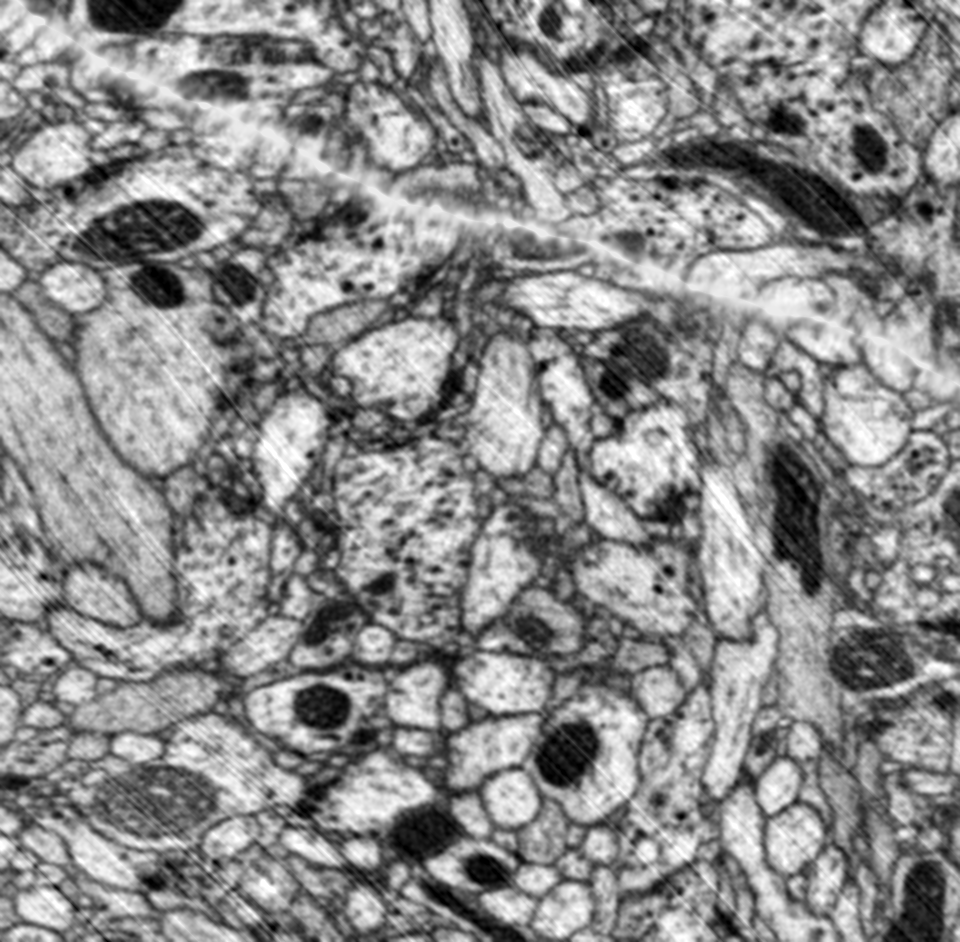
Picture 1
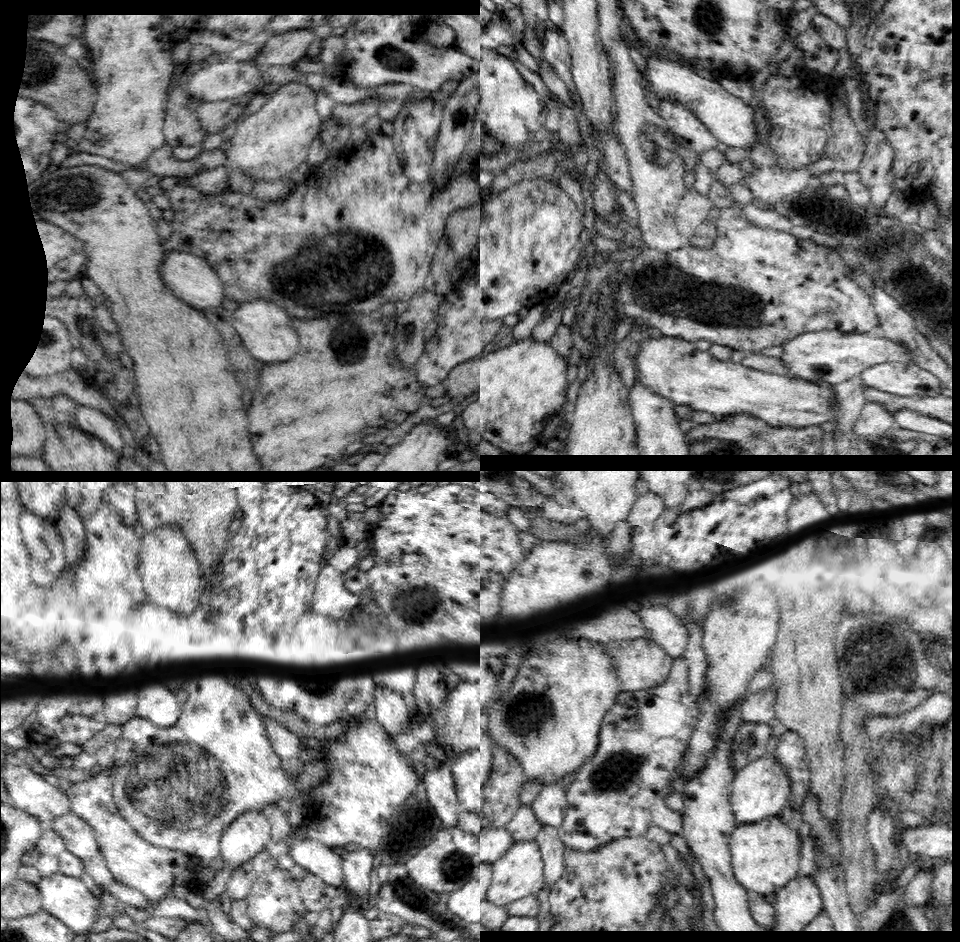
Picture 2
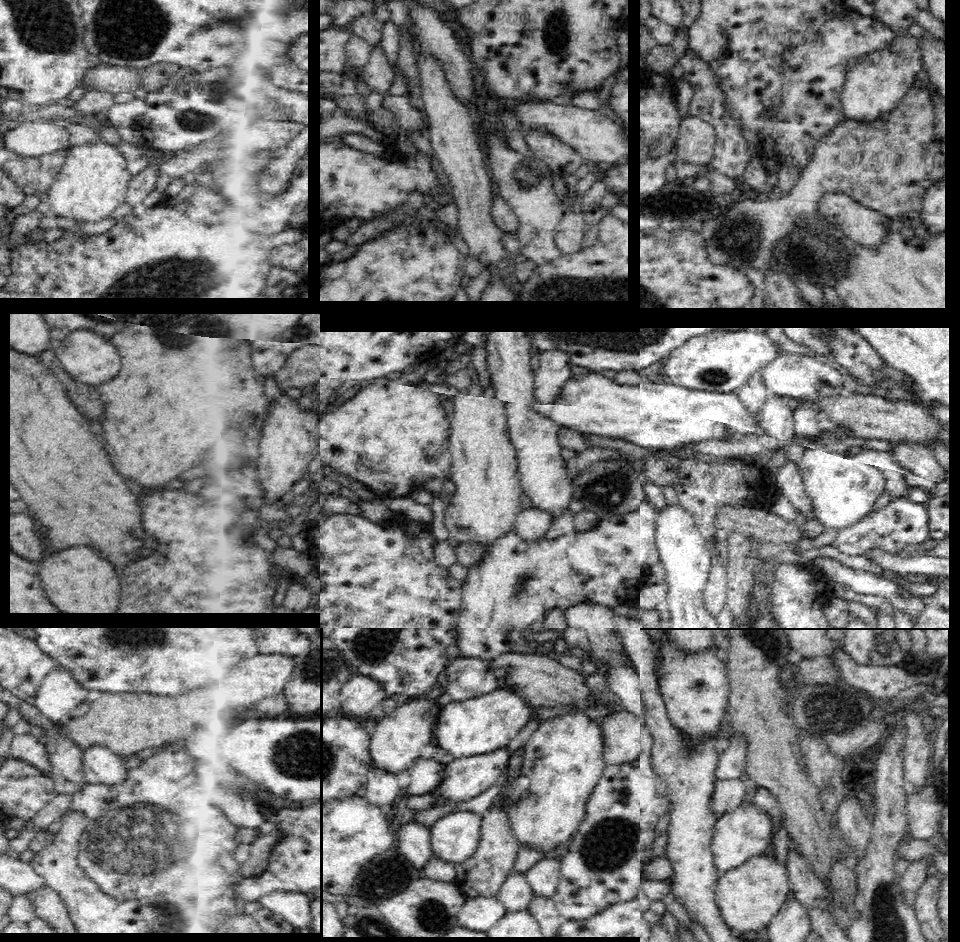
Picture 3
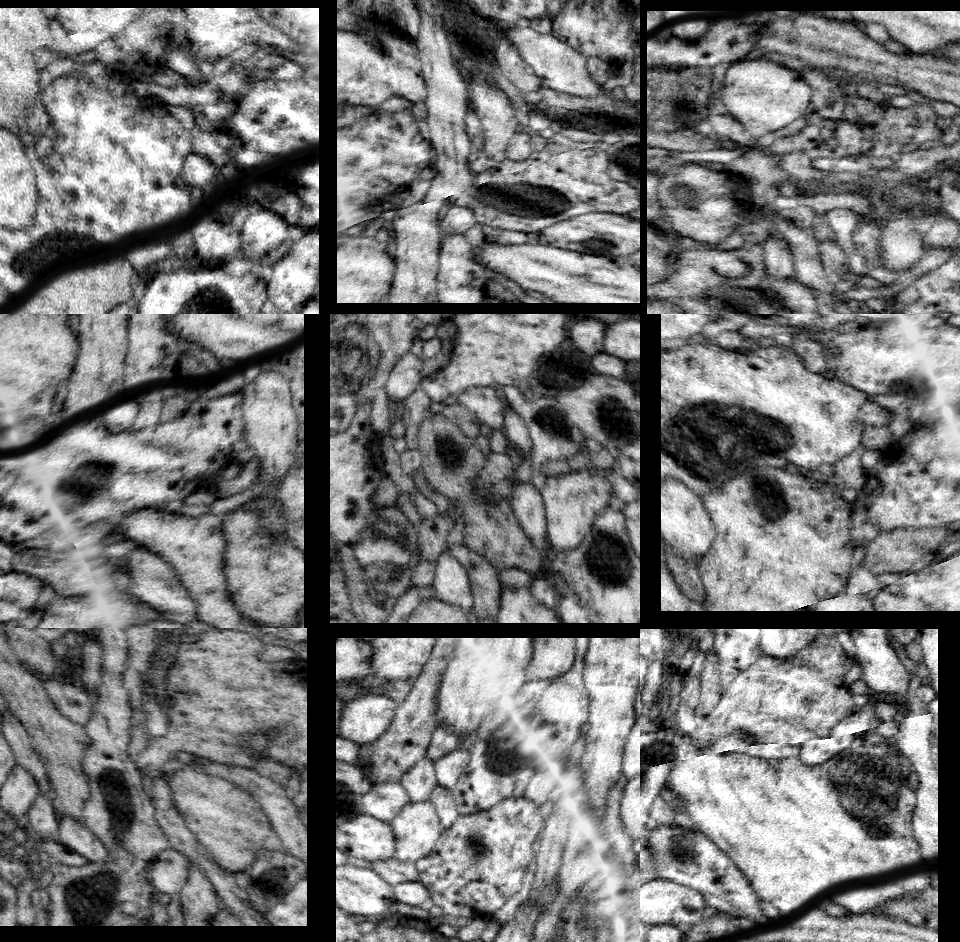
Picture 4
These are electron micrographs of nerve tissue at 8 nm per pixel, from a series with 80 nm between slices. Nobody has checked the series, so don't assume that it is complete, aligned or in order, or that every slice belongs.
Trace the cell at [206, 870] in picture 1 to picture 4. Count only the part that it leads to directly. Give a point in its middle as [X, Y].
[407, 373]

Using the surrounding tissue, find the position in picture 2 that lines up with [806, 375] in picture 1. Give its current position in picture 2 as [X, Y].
[916, 446]

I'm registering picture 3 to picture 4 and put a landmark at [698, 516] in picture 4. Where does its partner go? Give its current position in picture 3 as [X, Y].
[105, 356]

